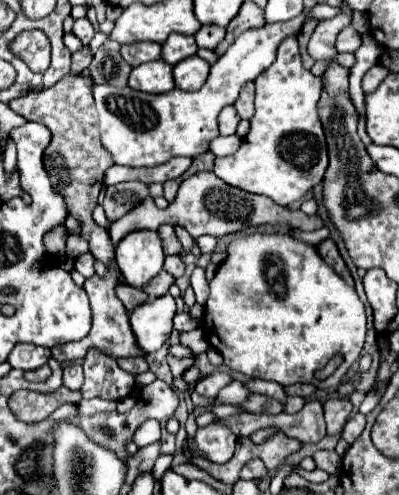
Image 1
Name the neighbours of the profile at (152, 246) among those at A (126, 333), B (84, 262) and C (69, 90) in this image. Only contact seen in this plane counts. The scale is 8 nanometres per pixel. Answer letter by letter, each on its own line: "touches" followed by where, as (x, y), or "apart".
A: touches (118, 267)
B: apart
C: touches (114, 254)

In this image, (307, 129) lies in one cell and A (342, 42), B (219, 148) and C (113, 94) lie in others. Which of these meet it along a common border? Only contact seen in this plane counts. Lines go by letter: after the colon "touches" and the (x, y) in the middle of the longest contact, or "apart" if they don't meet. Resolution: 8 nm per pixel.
A: apart
B: touches (233, 154)
C: touches (265, 69)

